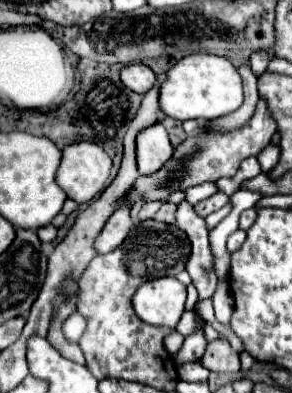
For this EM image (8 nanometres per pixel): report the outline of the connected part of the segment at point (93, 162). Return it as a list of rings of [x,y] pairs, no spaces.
[[[73,142],[63,148],[63,158],[55,180],[77,204],[89,202],[105,188],[111,158],[93,142]]]

